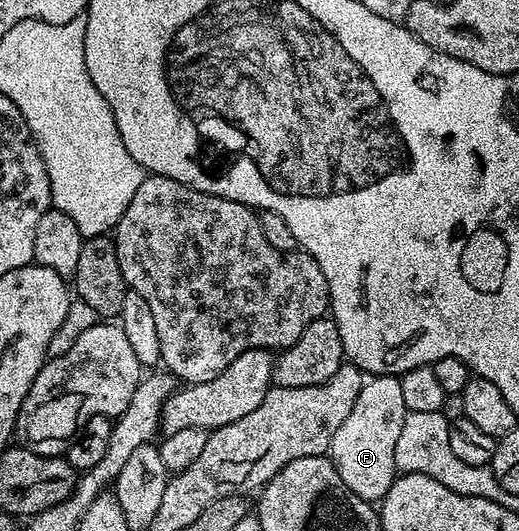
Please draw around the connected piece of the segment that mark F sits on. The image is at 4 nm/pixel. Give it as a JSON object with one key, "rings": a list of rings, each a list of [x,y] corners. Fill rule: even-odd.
{"rings":[[[373,376],[363,381],[352,413],[332,436],[328,453],[340,478],[357,497],[374,504],[380,502],[391,488],[398,474],[395,450],[406,413],[399,377]]]}

